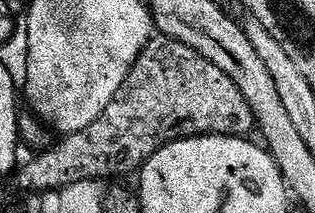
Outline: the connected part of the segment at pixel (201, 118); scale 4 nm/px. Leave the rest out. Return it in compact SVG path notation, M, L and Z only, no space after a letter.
M155 36L117 96L89 128L60 137L50 148L36 153L39 155L27 166L29 173L39 177L31 190L42 196L78 182L134 175L158 150L179 138L200 138L202 134L247 138L255 129L253 108L217 64L205 60L201 52L193 52L189 44Z

